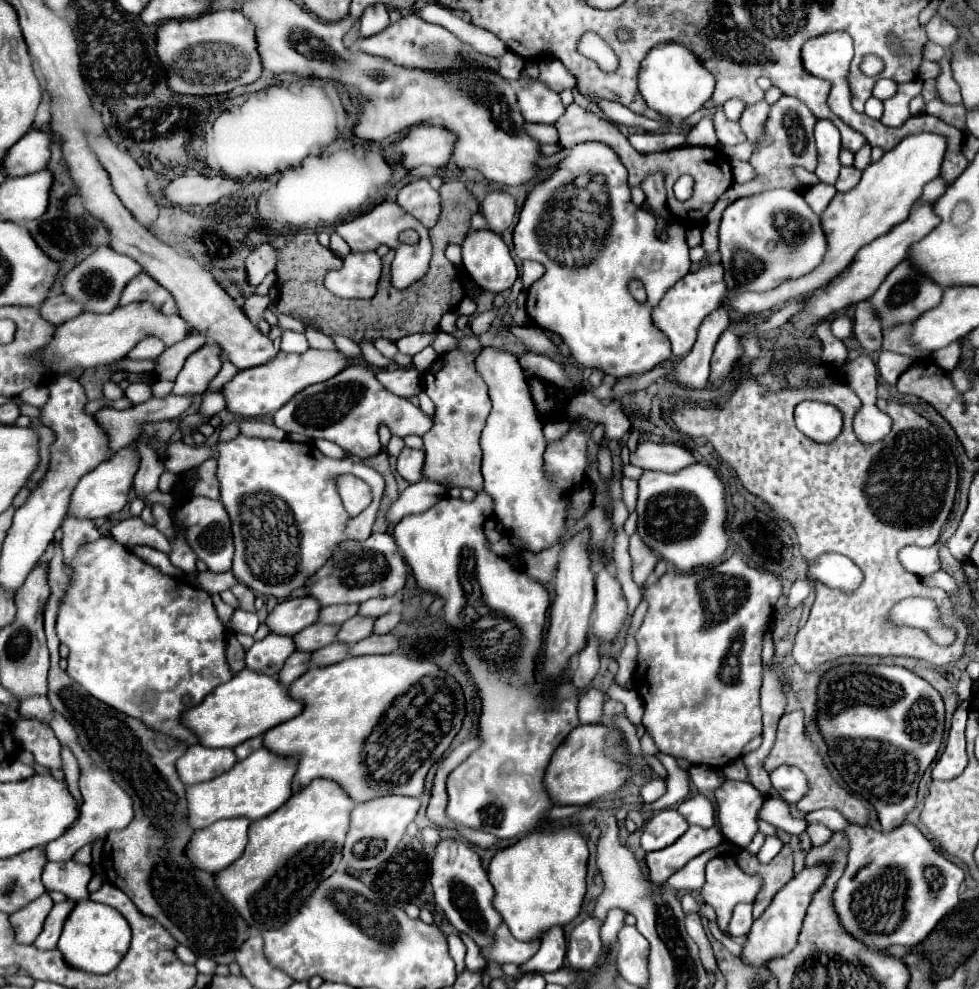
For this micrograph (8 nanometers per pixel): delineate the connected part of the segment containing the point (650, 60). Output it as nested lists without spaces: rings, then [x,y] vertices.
[[[664,44],[656,46],[648,52],[648,56],[640,64],[638,72],[638,90],[644,102],[664,118],[684,120],[710,100],[714,92],[714,76],[700,64],[700,60],[684,46]]]

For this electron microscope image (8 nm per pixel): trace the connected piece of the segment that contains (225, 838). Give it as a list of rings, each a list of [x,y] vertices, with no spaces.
[[[232,818],[208,826],[208,830],[196,830],[192,846],[188,846],[188,858],[202,870],[220,872],[242,856],[248,840],[248,818]]]

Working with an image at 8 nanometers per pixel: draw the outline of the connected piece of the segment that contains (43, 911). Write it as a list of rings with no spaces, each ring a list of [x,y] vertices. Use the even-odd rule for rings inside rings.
[[[44,892],[40,898],[36,898],[28,906],[14,912],[10,916],[10,922],[16,930],[16,940],[24,942],[24,944],[32,944],[38,938],[38,934],[42,932],[44,920],[46,920],[48,912],[52,910],[52,906],[54,906],[52,898],[48,896],[48,892]]]

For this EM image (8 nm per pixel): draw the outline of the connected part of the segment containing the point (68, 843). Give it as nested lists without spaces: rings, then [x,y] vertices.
[[[58,712],[54,714],[52,730],[54,730],[56,738],[60,740],[60,744],[62,746],[68,746],[72,750],[72,754],[76,756],[78,764],[80,764],[80,780],[78,780],[78,786],[80,786],[80,792],[82,792],[80,818],[74,822],[74,826],[68,828],[68,832],[64,832],[60,838],[52,840],[46,846],[48,860],[58,862],[58,860],[70,860],[74,856],[74,852],[78,848],[82,848],[84,844],[90,844],[90,842],[94,842],[98,838],[104,838],[112,830],[126,828],[132,822],[132,818],[134,818],[134,810],[132,810],[132,798],[128,798],[128,794],[124,794],[124,790],[114,782],[114,778],[106,770],[94,766],[90,754],[78,742],[78,734],[72,728],[72,724],[66,718],[62,718]]]

